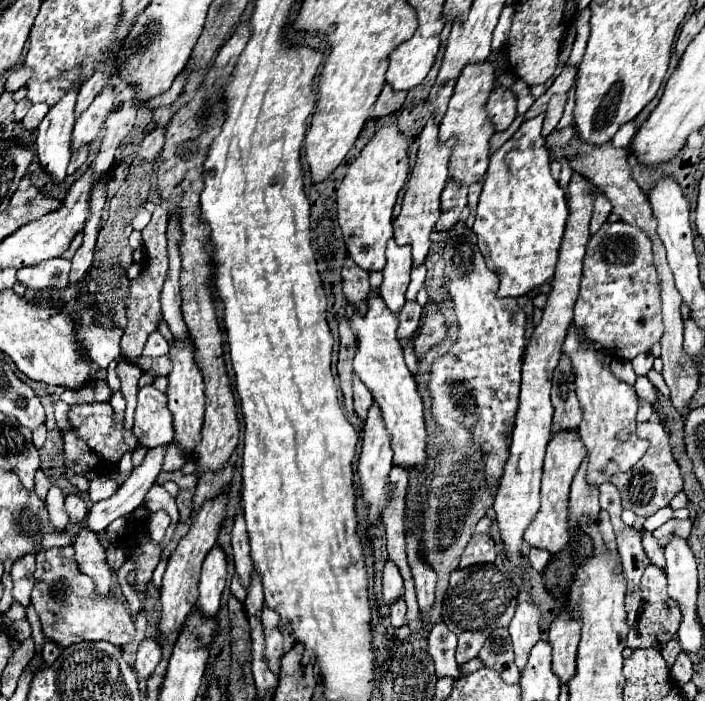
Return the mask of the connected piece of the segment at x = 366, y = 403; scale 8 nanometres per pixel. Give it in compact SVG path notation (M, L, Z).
M354 377L354 409L356 409L356 415L358 415L362 421L366 419L366 413L368 413L370 405L372 405L372 395L370 395L370 391L366 389L366 385L364 385L358 377Z

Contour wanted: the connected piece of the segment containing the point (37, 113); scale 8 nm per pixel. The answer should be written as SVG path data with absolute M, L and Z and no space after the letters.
M45 103L33 104L22 121L24 129L35 130L48 111L49 106Z

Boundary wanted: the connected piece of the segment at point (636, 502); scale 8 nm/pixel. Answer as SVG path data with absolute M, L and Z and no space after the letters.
M650 419L646 423L638 423L636 433L640 439L646 439L650 443L646 455L626 473L622 475L614 475L612 483L618 487L620 495L622 495L622 505L624 509L634 511L638 517L650 517L654 515L658 509L666 507L672 497L676 493L682 491L682 475L680 475L680 467L676 463L676 459L672 457L672 449L668 443L668 433L664 431L662 423L656 419Z

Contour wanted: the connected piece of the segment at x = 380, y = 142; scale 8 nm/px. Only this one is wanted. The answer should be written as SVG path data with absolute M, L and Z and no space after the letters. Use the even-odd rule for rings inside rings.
M396 125L380 129L366 143L360 157L348 167L342 185L336 191L338 223L354 263L366 271L382 271L386 265L386 243L392 239L392 207L398 191L406 183L408 143Z

